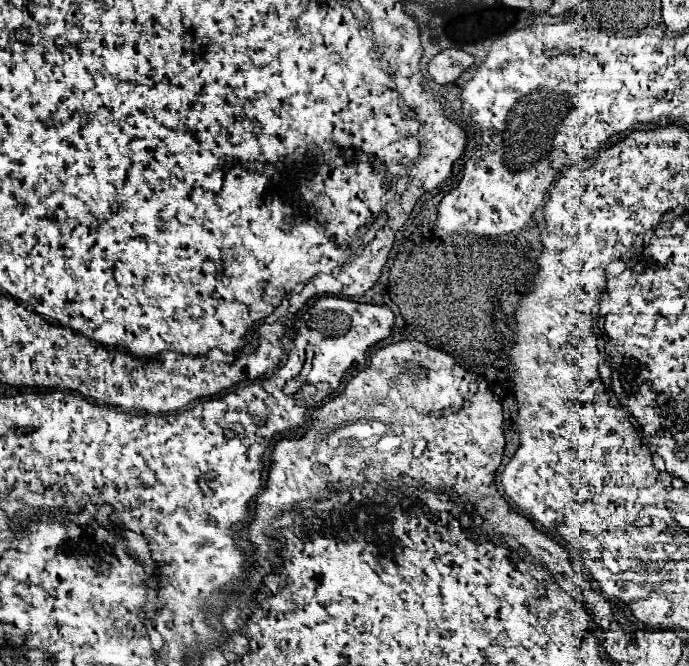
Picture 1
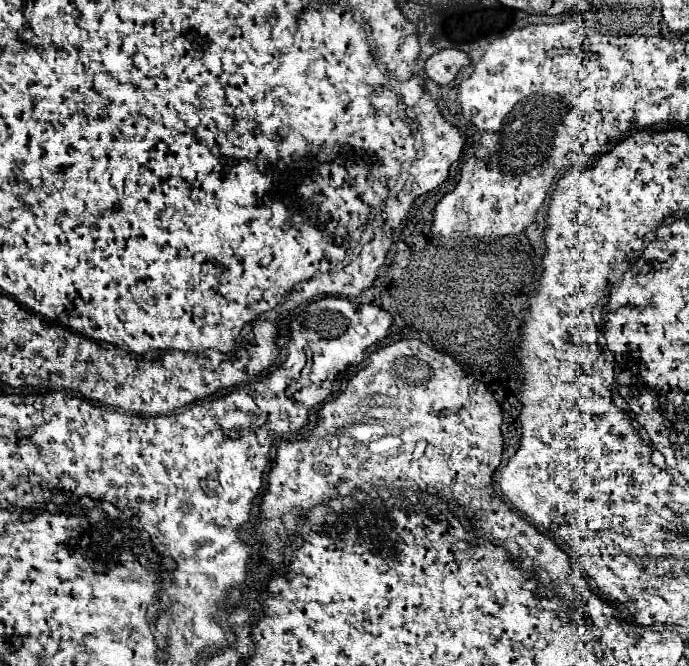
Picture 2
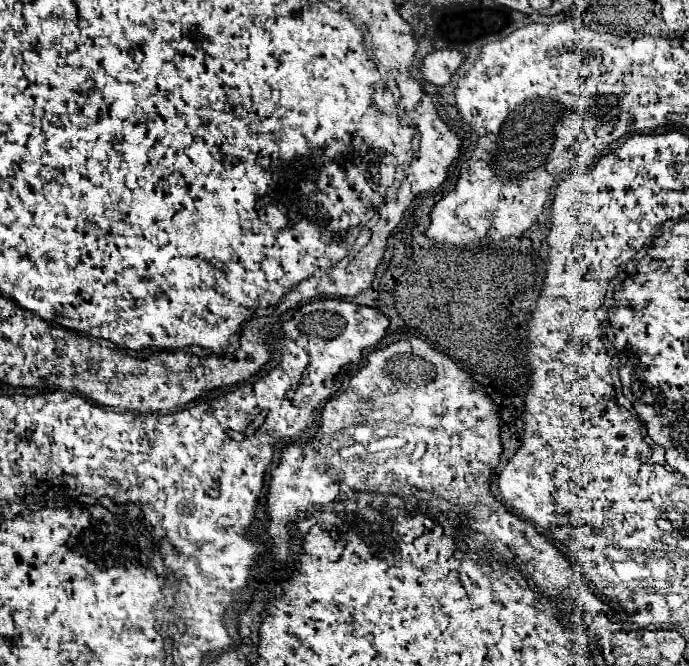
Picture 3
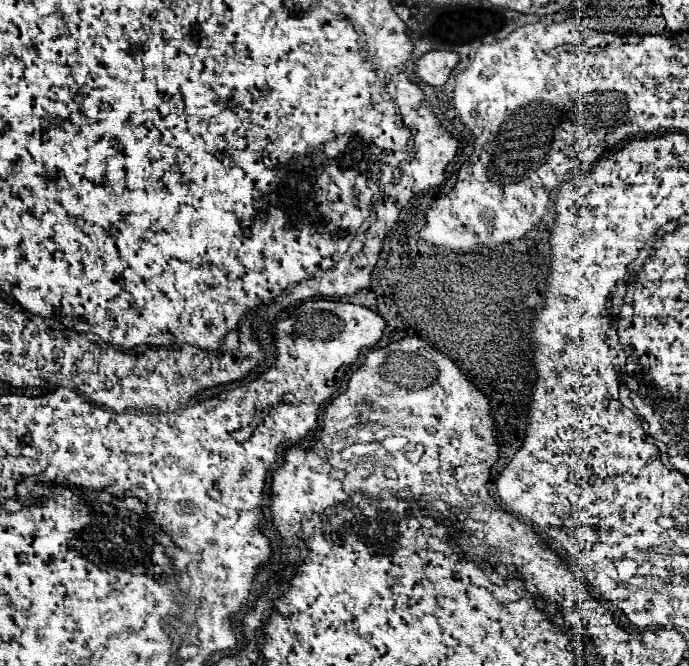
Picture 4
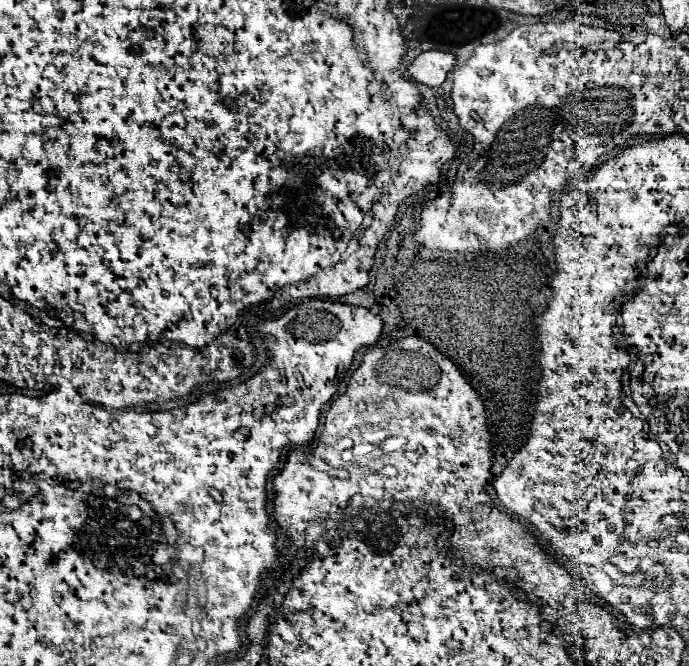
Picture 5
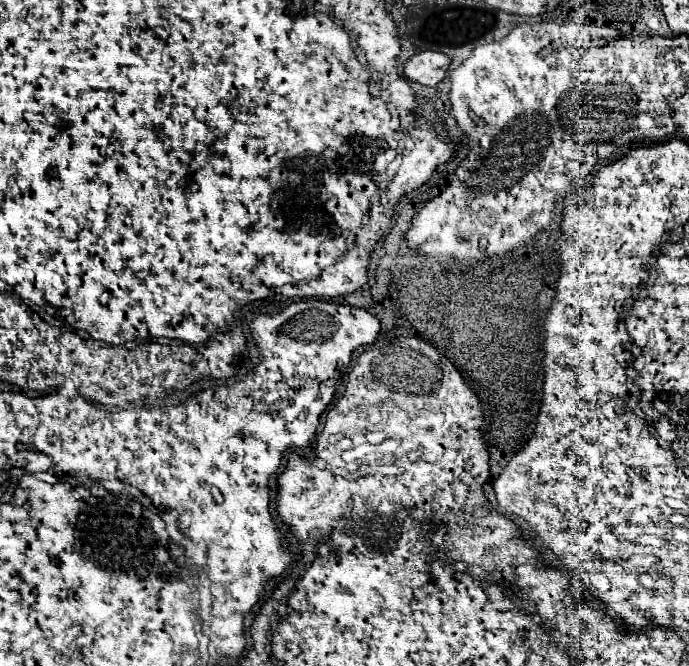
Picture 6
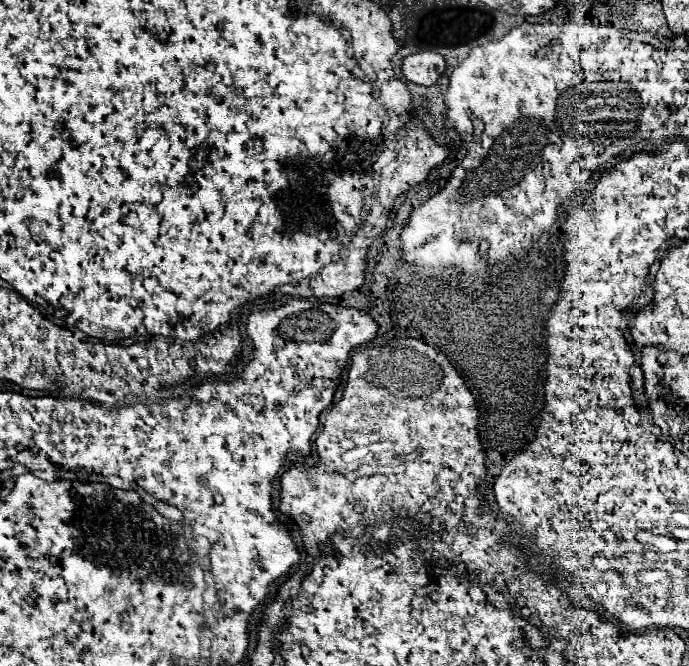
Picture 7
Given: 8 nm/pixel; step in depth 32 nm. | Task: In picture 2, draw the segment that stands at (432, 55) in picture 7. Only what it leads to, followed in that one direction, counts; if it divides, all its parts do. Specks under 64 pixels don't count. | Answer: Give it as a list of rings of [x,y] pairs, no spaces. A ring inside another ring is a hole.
[[[442,50],[428,58],[426,72],[436,84],[448,84],[452,82],[458,72],[470,64],[470,56],[462,50]]]

